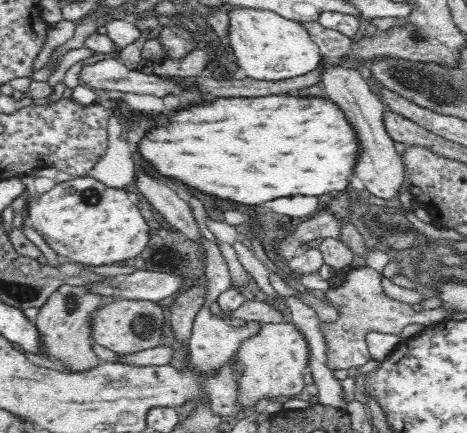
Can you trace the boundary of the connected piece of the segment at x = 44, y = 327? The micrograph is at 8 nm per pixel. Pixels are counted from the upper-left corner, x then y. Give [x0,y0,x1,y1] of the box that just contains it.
[35,285,112,371]

